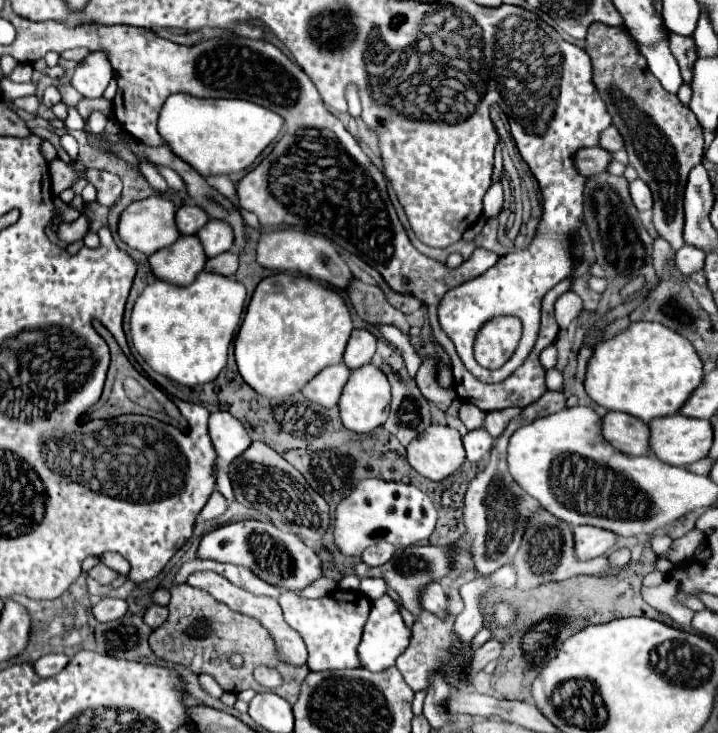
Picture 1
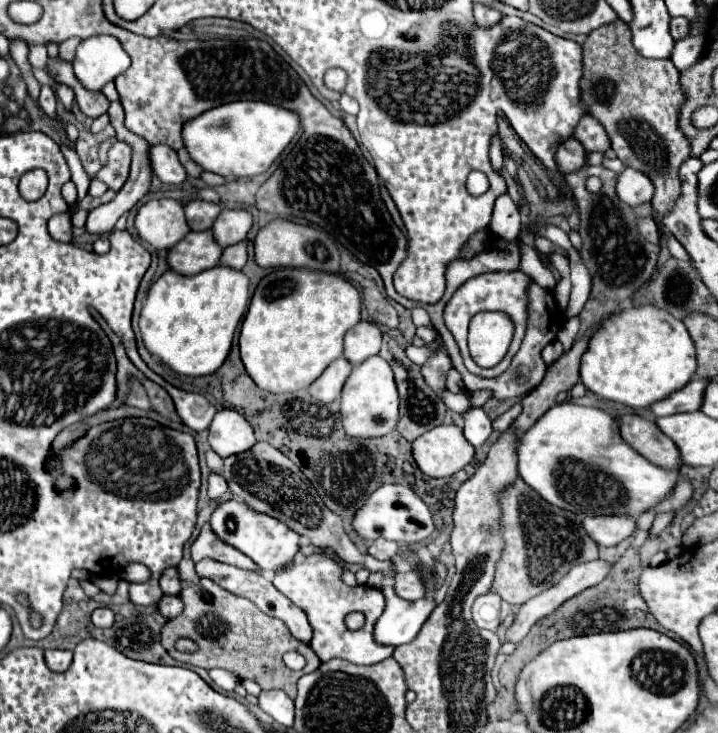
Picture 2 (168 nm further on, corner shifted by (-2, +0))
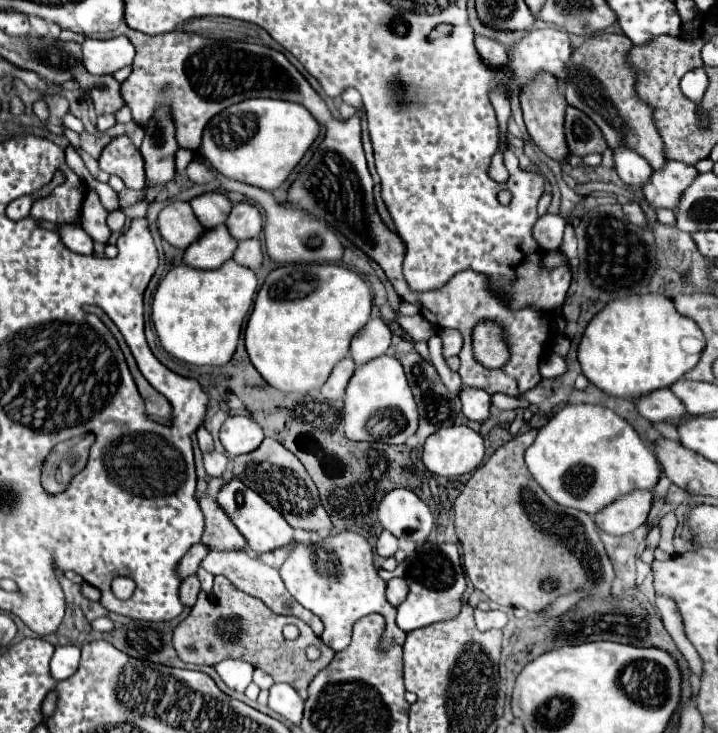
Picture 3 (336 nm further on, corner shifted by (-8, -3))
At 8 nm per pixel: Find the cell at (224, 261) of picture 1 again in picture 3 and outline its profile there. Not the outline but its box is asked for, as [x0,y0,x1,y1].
[233,239,263,269]

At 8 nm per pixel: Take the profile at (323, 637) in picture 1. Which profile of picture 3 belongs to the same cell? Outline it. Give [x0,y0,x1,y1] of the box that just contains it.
[279,531,405,651]

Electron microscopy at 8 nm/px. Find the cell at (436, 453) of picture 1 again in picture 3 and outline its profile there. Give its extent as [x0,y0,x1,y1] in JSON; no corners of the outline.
[423,425,483,475]

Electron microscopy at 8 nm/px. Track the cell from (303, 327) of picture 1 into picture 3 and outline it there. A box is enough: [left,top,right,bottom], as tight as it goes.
[245,265,371,393]

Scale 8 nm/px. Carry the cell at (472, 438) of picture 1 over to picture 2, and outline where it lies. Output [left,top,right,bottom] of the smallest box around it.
[465,408,493,448]

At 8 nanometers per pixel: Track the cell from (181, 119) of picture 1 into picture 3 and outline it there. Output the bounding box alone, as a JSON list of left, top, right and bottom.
[199,99,321,191]

